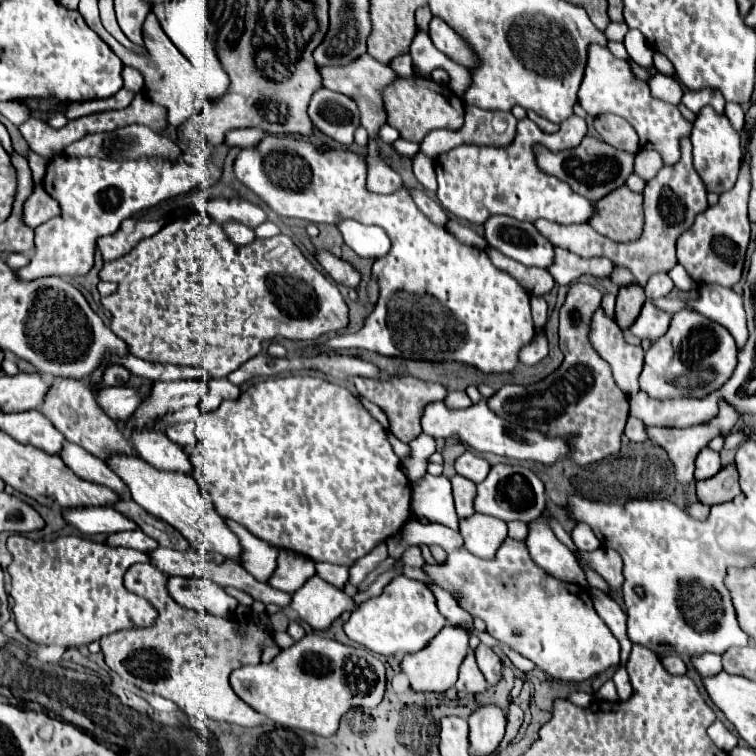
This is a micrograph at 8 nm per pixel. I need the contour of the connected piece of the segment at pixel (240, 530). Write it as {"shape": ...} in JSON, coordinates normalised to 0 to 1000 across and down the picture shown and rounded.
{"shape":[[[300,687],[300,694],[306,697],[306,702],[316,710],[321,721],[321,750],[329,758],[335,758],[343,769],[353,769],[356,761],[361,761],[364,747],[366,747],[366,726],[340,713],[337,708],[332,708],[324,697],[319,697],[311,689]]]}

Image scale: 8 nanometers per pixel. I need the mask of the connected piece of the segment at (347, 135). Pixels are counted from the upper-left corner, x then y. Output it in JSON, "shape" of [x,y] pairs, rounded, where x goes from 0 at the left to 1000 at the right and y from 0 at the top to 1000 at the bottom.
{"shape":[[[422,118],[409,136],[409,155],[417,168],[438,184],[464,192],[475,168],[475,142],[454,123]]]}

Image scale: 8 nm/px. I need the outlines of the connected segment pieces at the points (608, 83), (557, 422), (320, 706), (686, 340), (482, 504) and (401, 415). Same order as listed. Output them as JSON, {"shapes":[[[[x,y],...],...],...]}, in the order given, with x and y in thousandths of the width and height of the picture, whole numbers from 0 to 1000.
{"shapes":[[[[782,57],[776,65],[776,89],[766,118],[766,139],[784,155],[813,149],[829,157],[845,176],[848,194],[864,194],[866,200],[872,200],[880,218],[890,218],[898,213],[898,184],[903,179],[911,179],[914,173],[914,163],[903,157],[893,139],[866,131],[858,120],[856,107],[848,107],[837,99],[832,81],[816,78],[803,62],[795,62],[790,57]]],[[[776,374],[755,377],[739,409],[739,454],[747,470],[742,485],[702,509],[671,507],[644,528],[649,544],[681,562],[713,567],[713,573],[724,573],[726,578],[750,578],[750,583],[755,583],[755,575],[763,575],[758,591],[761,602],[753,604],[761,615],[787,612],[819,599],[821,573],[832,552],[829,522],[816,512],[808,485],[792,472],[779,451],[782,419],[795,403],[795,393],[798,390]]],[[[417,837],[403,840],[382,858],[374,858],[358,877],[321,880],[306,890],[308,914],[316,917],[316,922],[337,940],[351,943],[361,956],[380,964],[401,964],[427,975],[438,975],[446,967],[451,946],[464,935],[499,935],[509,919],[509,906],[509,877],[488,858],[480,858],[475,853],[454,853],[443,845],[430,845]]],[[[903,409],[890,417],[885,438],[856,462],[845,507],[848,517],[864,528],[933,525],[956,512],[956,507],[970,496],[972,483],[975,456],[967,440],[927,414]]],[[[655,615],[644,634],[631,642],[628,676],[665,689],[708,689],[721,676],[718,636],[694,615]]],[[[522,496],[512,503],[471,497],[466,504],[472,520],[475,520],[478,525],[483,525],[483,528],[488,528],[491,533],[501,536],[504,541],[509,541],[512,554],[515,554],[517,573],[520,573],[525,581],[530,581],[533,586],[541,586],[541,583],[546,583],[549,578],[557,575],[554,554],[557,554],[560,538],[562,538],[567,530],[575,530],[575,528],[586,528],[586,525],[589,525],[589,512],[586,512],[586,509],[570,507],[570,504],[557,504],[557,501],[549,501],[549,499],[538,499],[538,496]]]]}

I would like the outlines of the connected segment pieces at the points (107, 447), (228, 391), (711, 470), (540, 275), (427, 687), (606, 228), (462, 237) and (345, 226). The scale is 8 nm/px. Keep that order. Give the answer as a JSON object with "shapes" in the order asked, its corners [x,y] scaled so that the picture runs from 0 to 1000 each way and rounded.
{"shapes":[[[[70,501],[70,512],[65,522],[60,525],[60,533],[54,538],[54,546],[62,549],[62,554],[86,575],[89,583],[107,589],[118,599],[123,599],[131,607],[142,607],[147,599],[179,599],[163,573],[157,573],[155,560],[144,554],[134,538],[123,528],[123,517],[102,501]]],[[[276,501],[276,520],[263,533],[263,541],[266,541],[266,546],[279,546],[298,528],[311,528],[311,525],[316,525],[316,520],[319,520],[319,515],[308,507],[303,507],[300,501]]],[[[933,591],[925,597],[922,610],[919,610],[919,634],[938,634],[954,620],[954,607],[951,599]]],[[[647,329],[644,337],[649,340],[652,351],[657,356],[665,356],[671,358],[676,366],[681,366],[687,372],[687,377],[692,377],[694,385],[700,385],[702,390],[721,390],[729,385],[729,380],[734,377],[731,366],[721,358],[721,356],[713,356],[713,353],[694,353],[689,351],[687,345],[679,345],[673,343],[671,337],[660,335],[657,329]]],[[[589,827],[575,845],[570,845],[565,851],[565,856],[560,856],[552,864],[541,864],[533,869],[530,885],[533,890],[541,896],[541,903],[549,914],[575,914],[575,917],[586,917],[591,911],[597,911],[604,901],[604,890],[607,890],[607,880],[612,877],[612,869],[620,861],[620,837],[618,832],[607,832],[599,827]]],[[[819,247],[792,266],[792,282],[779,295],[808,319],[840,319],[851,308],[851,258]]],[[[602,290],[591,295],[591,303],[594,303],[610,321],[615,321],[615,324],[626,324],[626,327],[634,327],[634,329],[644,327],[644,319],[642,319],[631,306],[626,306],[626,303],[618,300],[618,298],[610,298],[610,295],[602,292]]],[[[454,292],[446,298],[456,321],[478,340],[501,343],[515,335],[517,316],[504,300],[485,300],[472,292]]]]}

